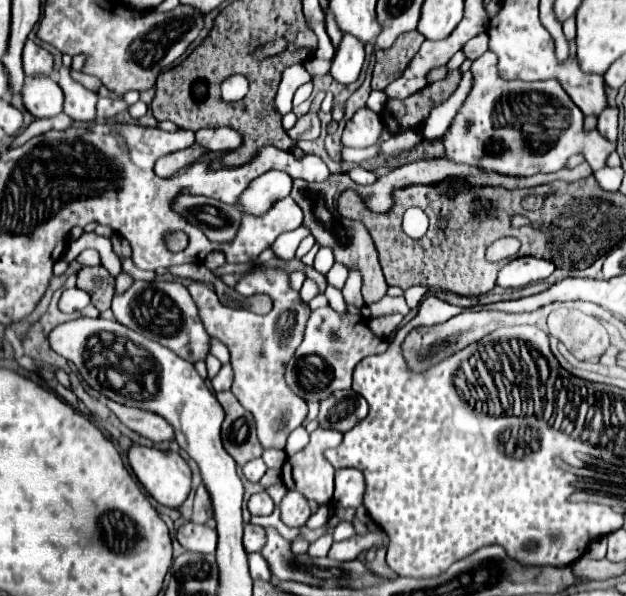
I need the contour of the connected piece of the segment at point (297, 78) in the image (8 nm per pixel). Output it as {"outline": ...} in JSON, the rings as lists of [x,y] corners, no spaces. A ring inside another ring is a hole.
{"outline":[[[292,65],[282,73],[282,81],[278,87],[278,113],[288,113],[292,111],[292,95],[294,91],[310,81],[310,73],[302,65]]]}

